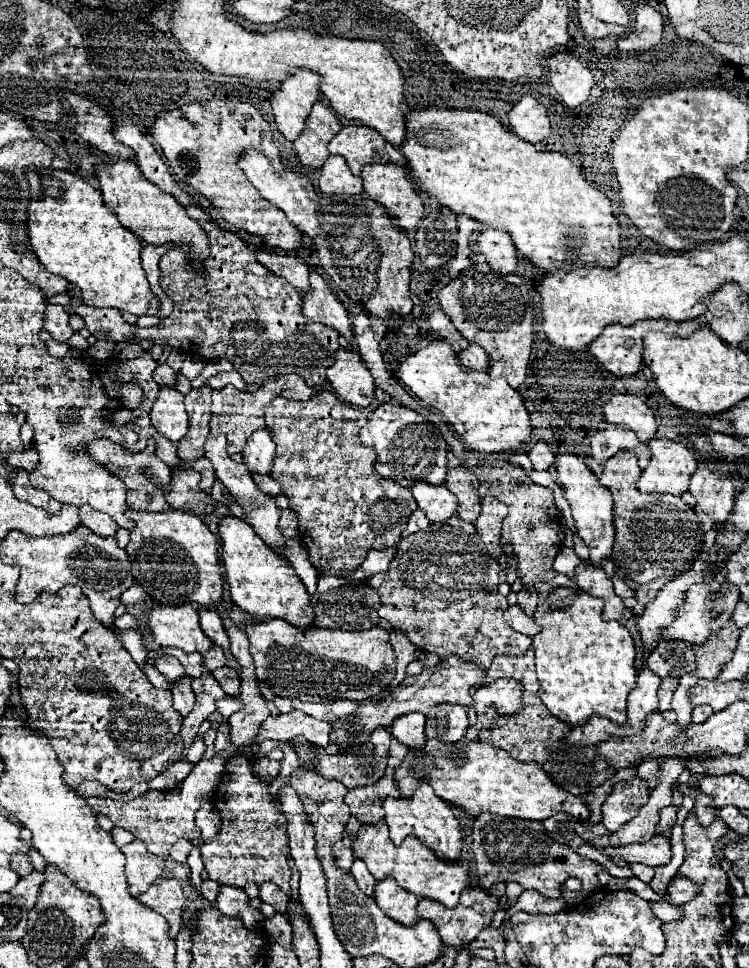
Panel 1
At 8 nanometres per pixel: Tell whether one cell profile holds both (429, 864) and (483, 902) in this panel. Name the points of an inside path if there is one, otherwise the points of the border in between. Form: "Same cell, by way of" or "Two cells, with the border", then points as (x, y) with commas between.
Two cells, with the border (420, 898), (432, 899), (433, 901), (442, 903), (445, 907), (453, 908), (456, 907), (456, 904), (459, 904), (462, 891), (470, 886)

